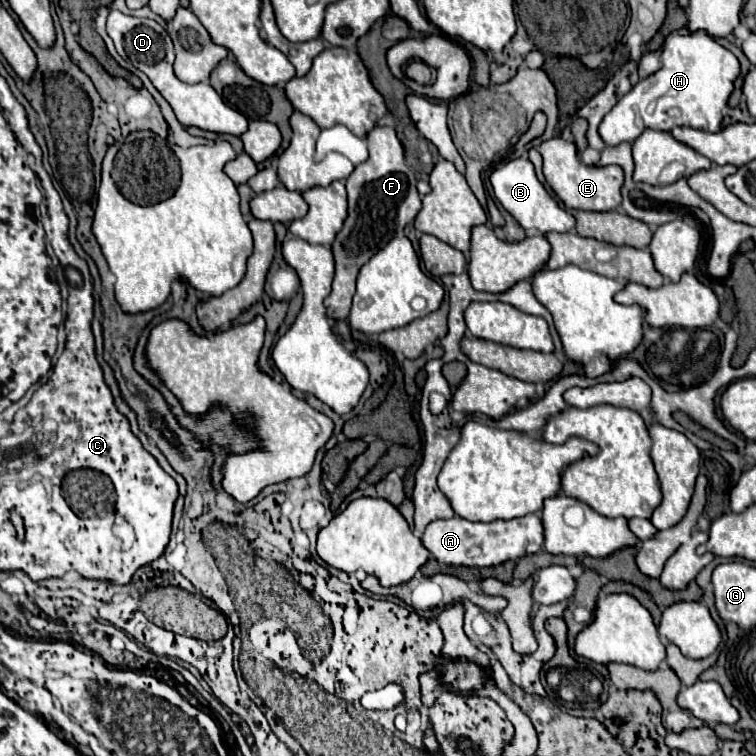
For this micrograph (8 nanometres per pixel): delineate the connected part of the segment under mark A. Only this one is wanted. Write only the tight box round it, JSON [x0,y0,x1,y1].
[421,513,543,567]

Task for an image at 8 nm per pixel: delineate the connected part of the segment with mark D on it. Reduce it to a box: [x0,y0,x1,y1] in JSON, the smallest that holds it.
[107,11,247,135]

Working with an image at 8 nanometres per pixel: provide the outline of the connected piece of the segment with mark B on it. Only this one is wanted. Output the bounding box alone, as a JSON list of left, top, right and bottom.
[489,159,575,233]

